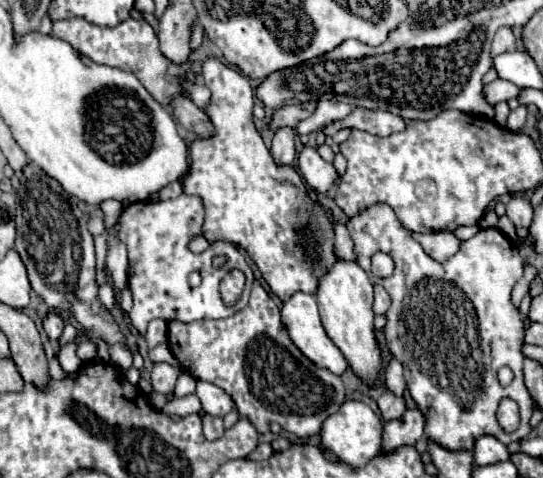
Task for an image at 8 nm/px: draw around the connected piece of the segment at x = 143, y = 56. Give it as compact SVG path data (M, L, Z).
M81 17L57 19L57 21L53 21L53 35L71 43L81 55L89 57L95 63L119 67L123 71L133 73L145 85L145 89L163 105L169 105L171 95L175 95L177 91L183 93L177 83L177 77L185 75L191 81L195 79L189 63L183 63L181 67L177 67L177 65L169 63L169 59L165 59L165 55L161 55L159 39L157 39L153 27L145 19L127 19L115 27L99 27Z

